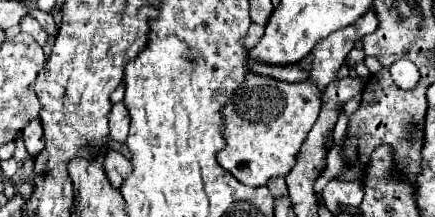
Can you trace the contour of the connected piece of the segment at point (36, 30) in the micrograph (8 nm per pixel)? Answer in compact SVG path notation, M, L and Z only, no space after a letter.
M24 16L24 18L22 18L22 22L20 22L20 26L22 26L22 32L28 32L30 36L34 36L34 38L36 38L36 42L38 42L40 46L44 46L44 44L46 44L48 34L42 30L42 26L40 26L32 16Z

